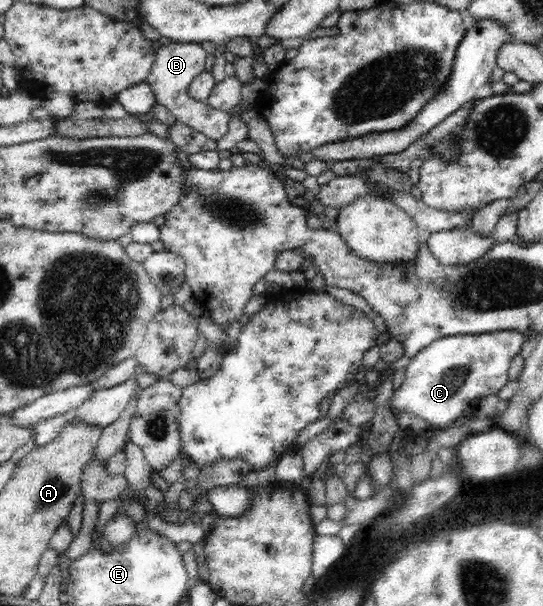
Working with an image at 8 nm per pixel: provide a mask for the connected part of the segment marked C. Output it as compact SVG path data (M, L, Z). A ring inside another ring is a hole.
M518 330L439 336L404 364L406 377L394 391L389 408L423 418L432 430L445 430L459 416L474 412L480 399L497 395L510 381L507 373L511 361L521 352L525 340L526 336Z

